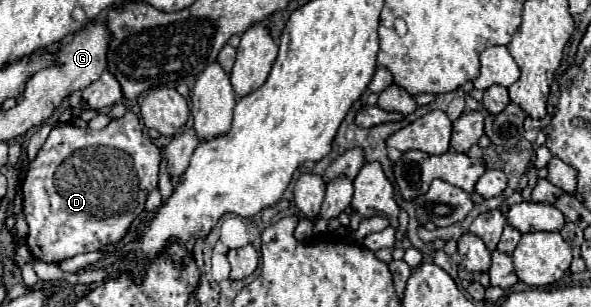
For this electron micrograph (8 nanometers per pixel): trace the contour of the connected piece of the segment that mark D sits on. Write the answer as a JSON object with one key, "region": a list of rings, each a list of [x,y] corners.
{"region":[[[127,112],[119,120],[111,120],[103,130],[77,126],[53,128],[23,182],[23,214],[29,224],[27,248],[31,256],[41,262],[59,264],[77,254],[117,244],[127,234],[131,222],[145,210],[149,192],[157,188],[159,164],[161,150],[143,136],[143,126],[133,112]]]}

